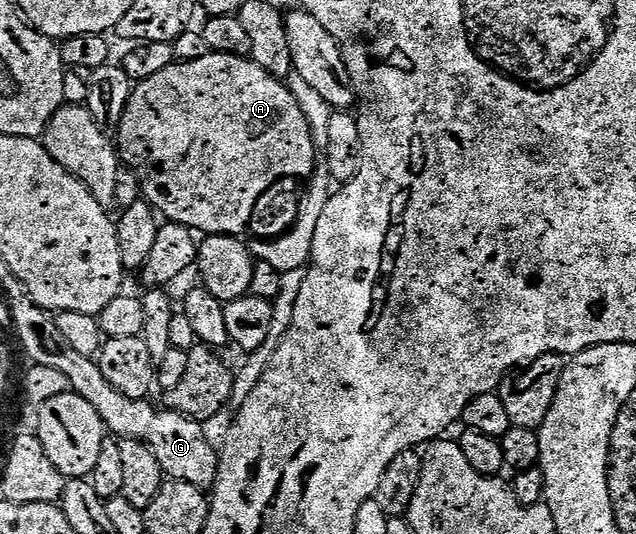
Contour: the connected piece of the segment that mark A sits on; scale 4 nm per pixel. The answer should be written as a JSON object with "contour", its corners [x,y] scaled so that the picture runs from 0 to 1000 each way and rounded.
{"contour":[[[329,96],[314,109],[302,114],[283,114],[272,118],[248,133],[241,144],[233,144],[219,154],[209,165],[204,185],[198,193],[198,204],[189,225],[186,243],[186,287],[193,307],[200,315],[211,316],[223,348],[225,375],[231,376],[253,408],[263,410],[269,419],[289,421],[314,440],[338,440],[357,436],[360,440],[377,440],[388,431],[393,418],[393,403],[399,403],[399,380],[406,380],[406,365],[431,343],[431,335],[445,331],[476,333],[481,324],[476,313],[464,309],[459,294],[480,294],[484,305],[497,298],[497,279],[489,242],[483,234],[481,219],[475,202],[469,200],[462,178],[453,169],[451,159],[442,146],[420,137],[407,118],[392,110],[388,105],[371,107],[365,99],[336,99]]]}

